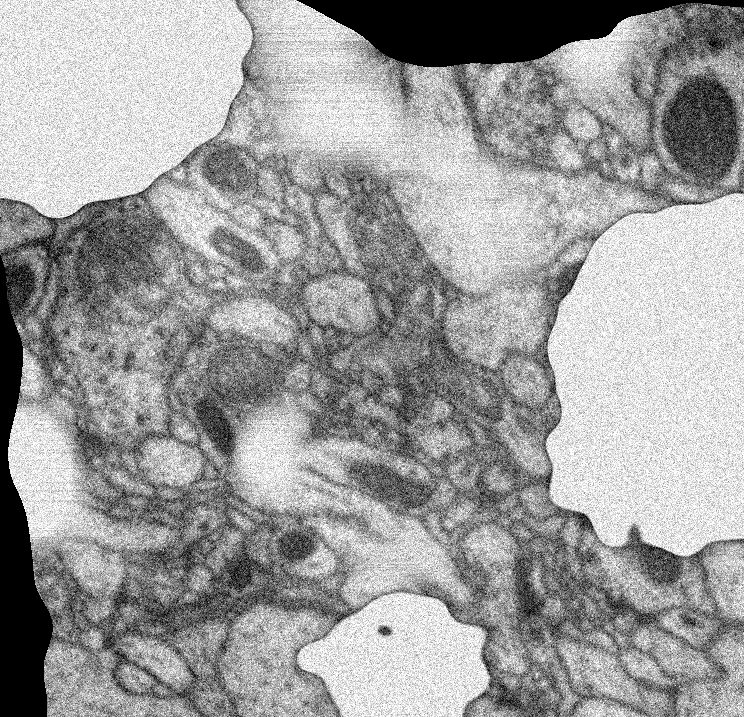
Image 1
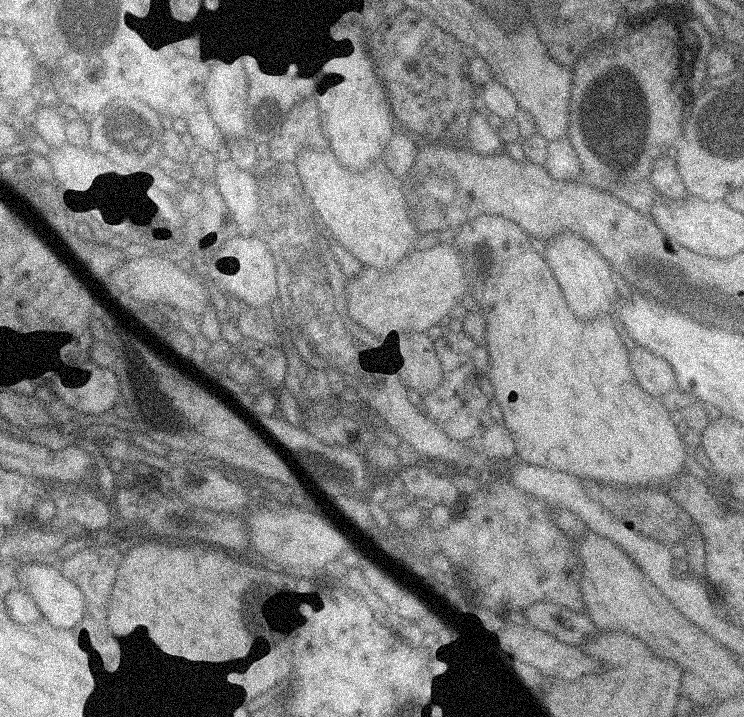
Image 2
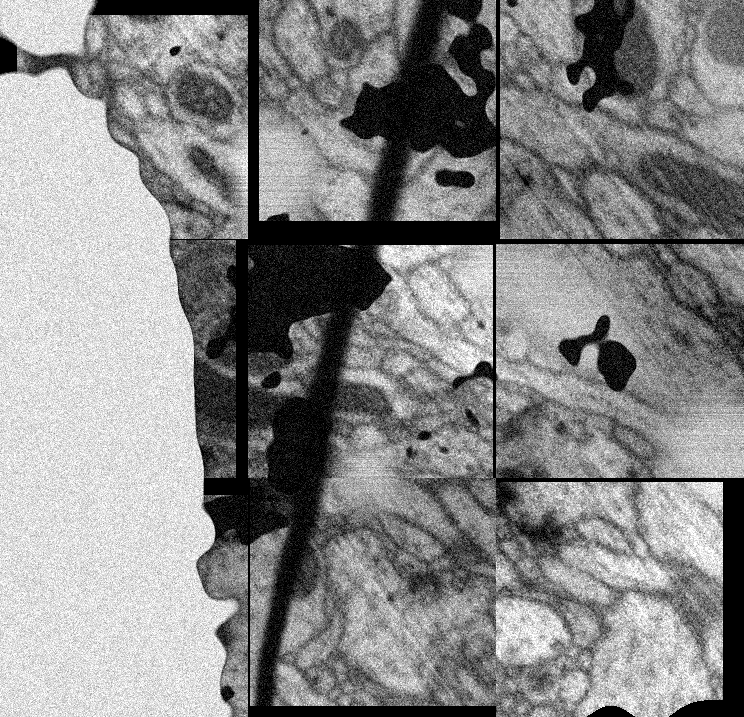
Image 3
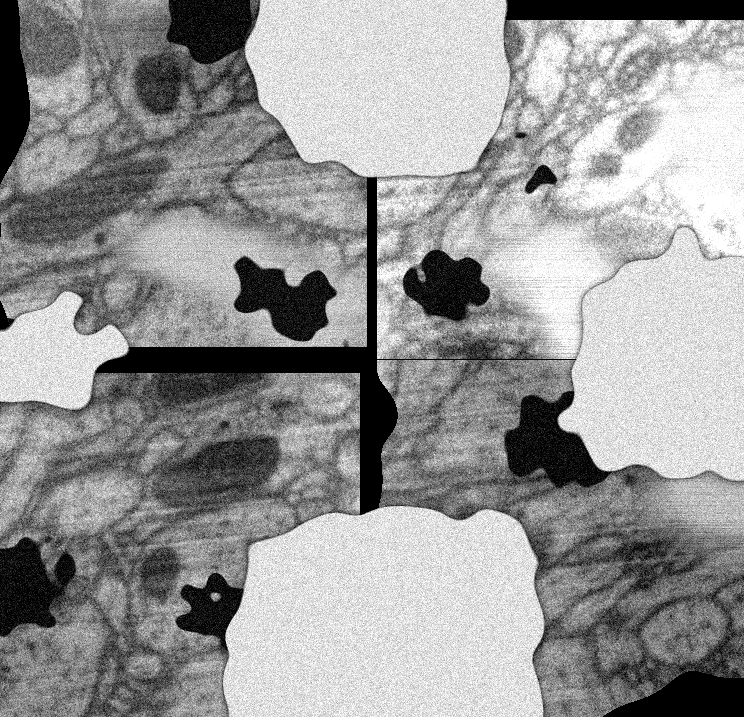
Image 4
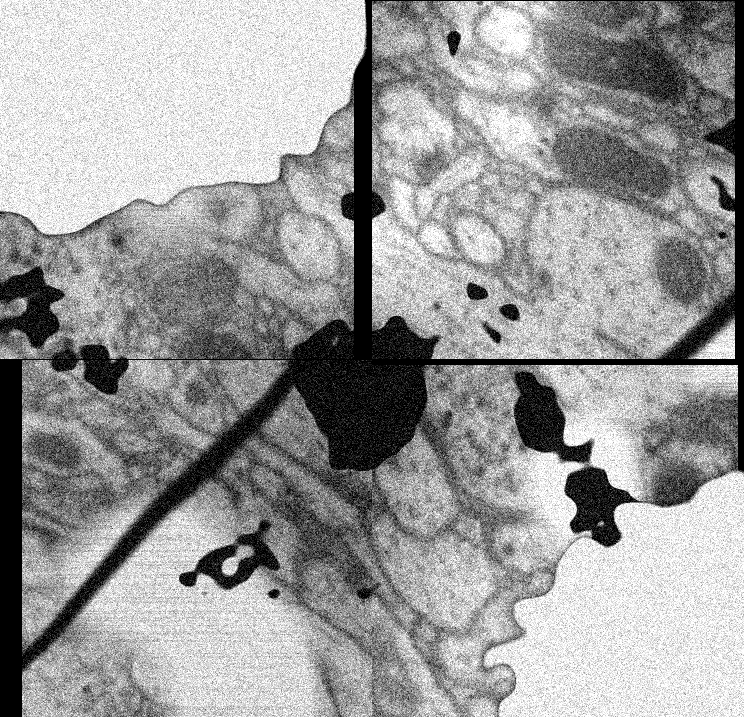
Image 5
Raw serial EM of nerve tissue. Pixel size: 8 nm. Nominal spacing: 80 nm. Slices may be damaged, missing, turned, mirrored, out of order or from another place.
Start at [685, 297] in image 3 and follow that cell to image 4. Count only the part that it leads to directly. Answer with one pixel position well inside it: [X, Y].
[120, 292]

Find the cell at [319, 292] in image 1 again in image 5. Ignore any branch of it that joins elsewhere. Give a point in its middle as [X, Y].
[305, 244]

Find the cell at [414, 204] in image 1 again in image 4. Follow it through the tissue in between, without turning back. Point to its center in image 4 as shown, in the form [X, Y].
[402, 182]

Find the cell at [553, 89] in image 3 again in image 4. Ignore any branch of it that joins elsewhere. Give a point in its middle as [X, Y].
[221, 95]

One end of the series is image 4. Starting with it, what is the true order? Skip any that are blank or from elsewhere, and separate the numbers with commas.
4, 5, 3, 2, 1

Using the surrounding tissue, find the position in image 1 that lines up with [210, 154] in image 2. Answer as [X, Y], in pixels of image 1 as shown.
[312, 193]

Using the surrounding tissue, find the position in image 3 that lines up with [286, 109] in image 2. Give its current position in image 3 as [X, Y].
[358, 39]

